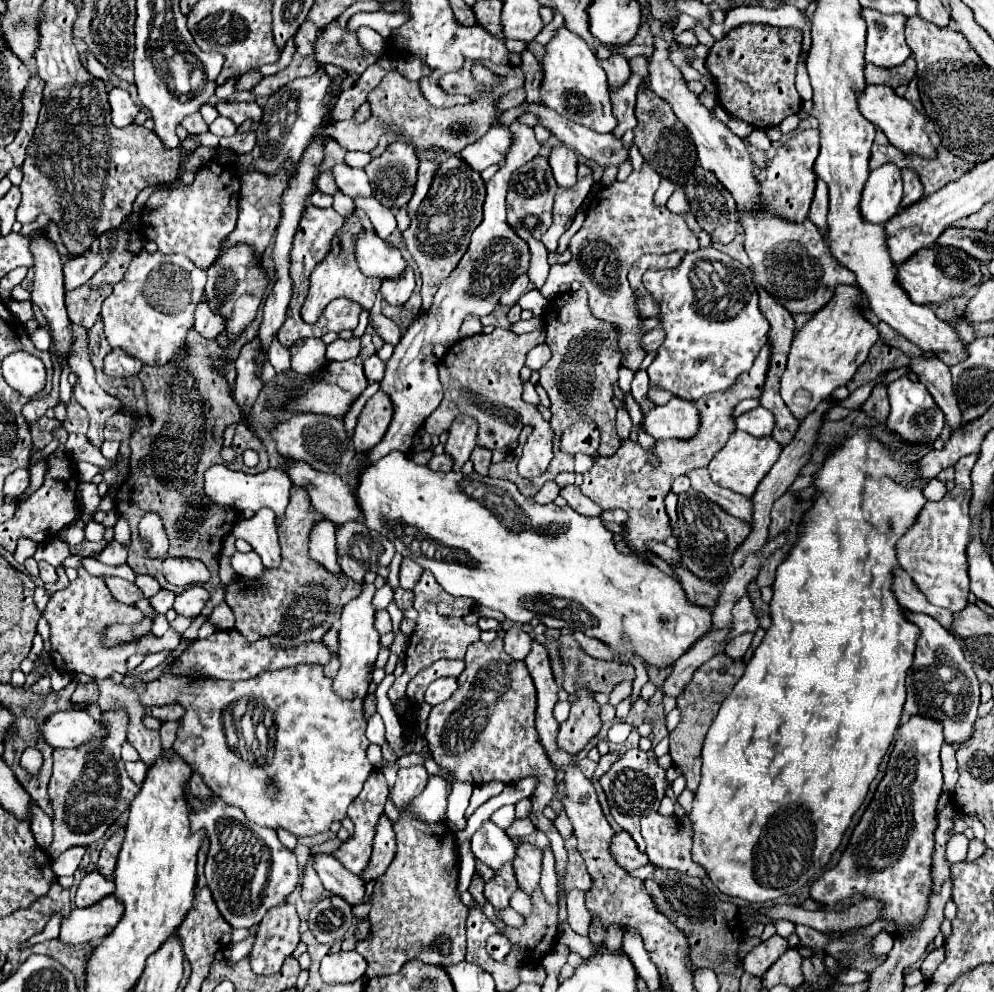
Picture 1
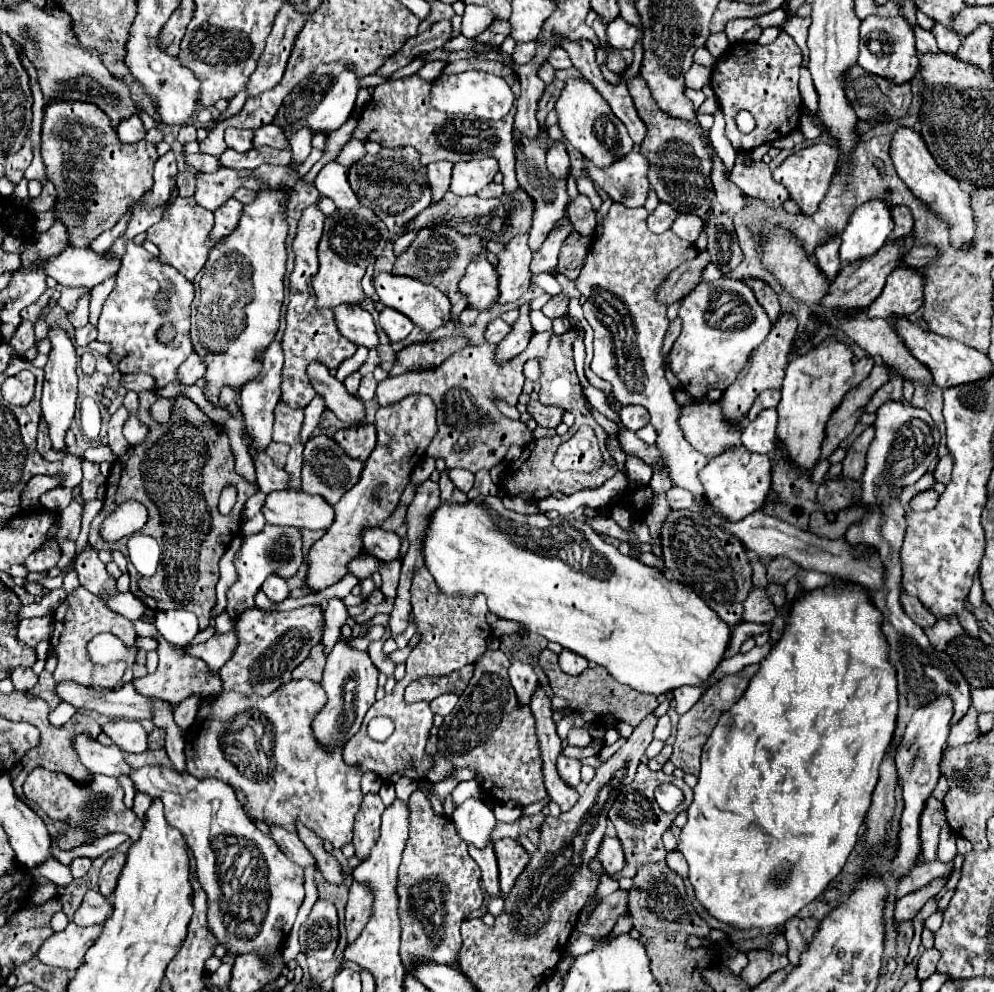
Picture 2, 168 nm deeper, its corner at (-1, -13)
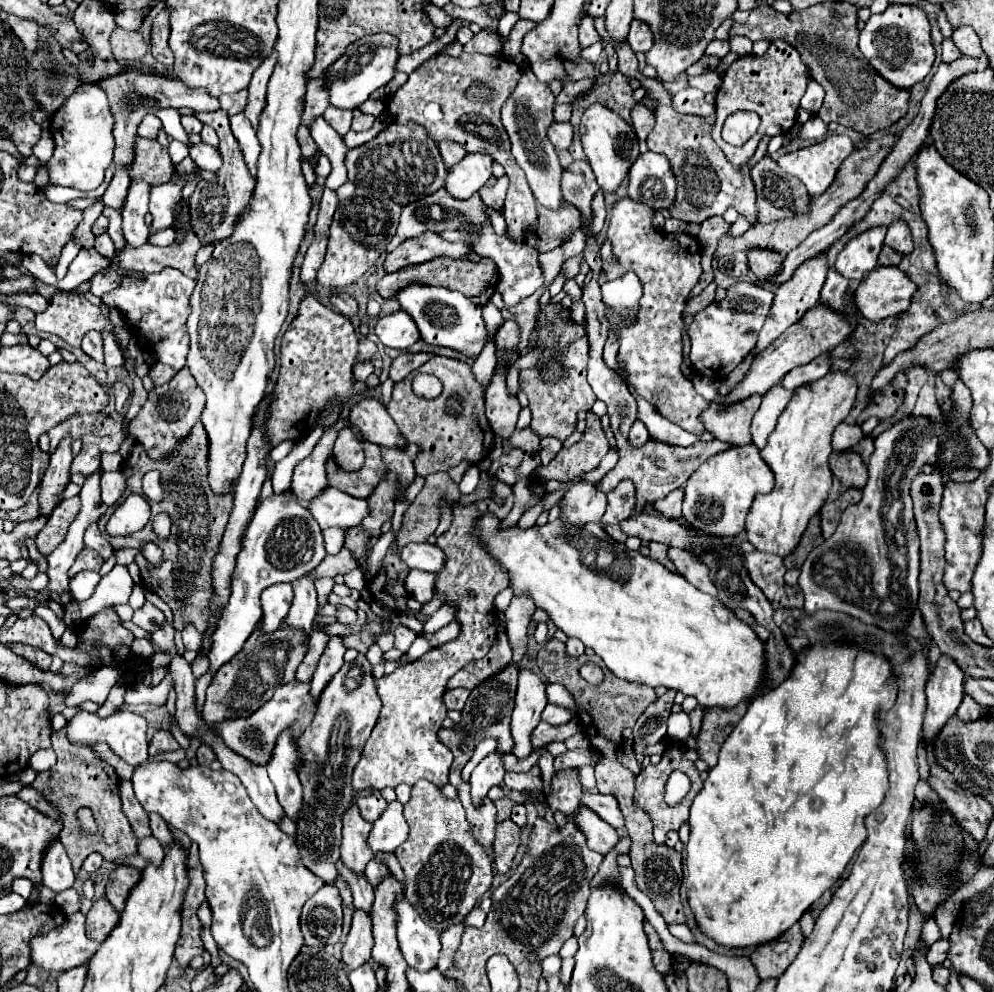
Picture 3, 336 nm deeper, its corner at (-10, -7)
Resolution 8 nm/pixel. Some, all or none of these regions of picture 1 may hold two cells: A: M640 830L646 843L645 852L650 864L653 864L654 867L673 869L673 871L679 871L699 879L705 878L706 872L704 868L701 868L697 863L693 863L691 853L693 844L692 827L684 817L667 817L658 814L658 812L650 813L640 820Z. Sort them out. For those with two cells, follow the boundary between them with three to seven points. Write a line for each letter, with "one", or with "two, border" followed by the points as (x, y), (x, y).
A: one

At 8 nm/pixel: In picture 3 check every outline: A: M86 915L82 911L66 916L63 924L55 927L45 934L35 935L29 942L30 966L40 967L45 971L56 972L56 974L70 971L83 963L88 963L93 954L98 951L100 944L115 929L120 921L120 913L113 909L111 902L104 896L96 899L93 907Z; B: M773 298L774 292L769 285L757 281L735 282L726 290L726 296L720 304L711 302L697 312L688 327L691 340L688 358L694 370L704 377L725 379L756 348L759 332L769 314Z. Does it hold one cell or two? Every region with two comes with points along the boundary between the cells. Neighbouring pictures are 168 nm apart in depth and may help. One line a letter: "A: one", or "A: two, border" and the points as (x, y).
A: two, border (86, 915), (85, 933), (99, 944)
B: one

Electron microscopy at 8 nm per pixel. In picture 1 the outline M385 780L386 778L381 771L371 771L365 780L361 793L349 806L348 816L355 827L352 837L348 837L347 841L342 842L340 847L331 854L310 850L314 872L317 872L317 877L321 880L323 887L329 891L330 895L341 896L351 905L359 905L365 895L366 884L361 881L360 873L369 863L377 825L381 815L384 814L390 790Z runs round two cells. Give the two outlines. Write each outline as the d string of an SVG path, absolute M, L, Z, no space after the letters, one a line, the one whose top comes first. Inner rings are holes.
M371 771L369 777L365 780L363 789L356 800L353 800L348 809L348 816L353 822L354 833L352 837L348 837L347 841L342 842L340 847L331 854L341 863L349 872L360 875L369 863L373 840L376 834L377 825L381 815L384 814L385 804L389 794L389 786L387 786L386 778L381 771Z
M311 851L314 872L330 895L341 896L351 905L359 905L365 895L366 884L339 863L332 854Z

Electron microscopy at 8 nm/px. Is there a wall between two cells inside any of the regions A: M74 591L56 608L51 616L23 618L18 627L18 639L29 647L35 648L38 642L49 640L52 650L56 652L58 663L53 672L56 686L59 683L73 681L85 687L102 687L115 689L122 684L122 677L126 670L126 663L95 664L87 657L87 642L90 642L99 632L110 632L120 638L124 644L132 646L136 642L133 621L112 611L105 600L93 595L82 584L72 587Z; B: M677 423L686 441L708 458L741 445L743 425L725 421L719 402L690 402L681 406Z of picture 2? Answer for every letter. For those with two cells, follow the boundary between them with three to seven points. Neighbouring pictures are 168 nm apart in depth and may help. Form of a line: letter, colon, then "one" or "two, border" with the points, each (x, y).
A: two, border (51, 615), (53, 630), (49, 639)
B: one

